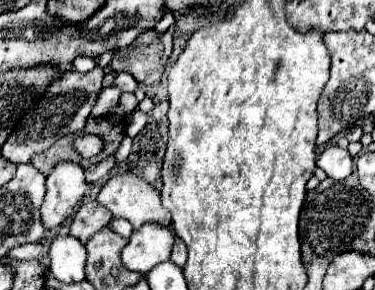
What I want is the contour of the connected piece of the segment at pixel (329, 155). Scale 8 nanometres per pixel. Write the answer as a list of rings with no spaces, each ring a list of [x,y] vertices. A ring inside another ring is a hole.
[[[328,146],[320,158],[318,168],[322,168],[332,180],[344,180],[352,172],[352,158],[350,154],[340,146]]]

